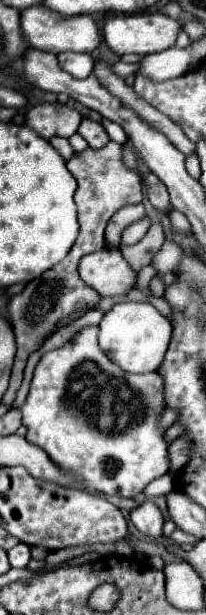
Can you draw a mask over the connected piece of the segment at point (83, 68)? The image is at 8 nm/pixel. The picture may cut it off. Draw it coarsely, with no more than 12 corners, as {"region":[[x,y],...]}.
{"region":[[77,52],[57,54],[59,66],[73,78],[93,72],[93,56]]}

